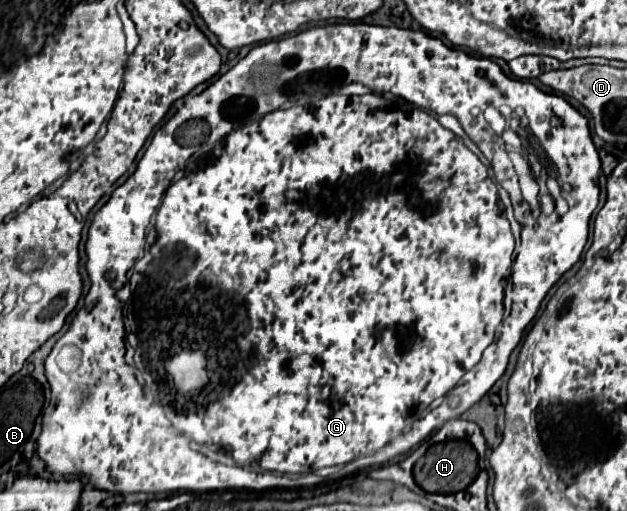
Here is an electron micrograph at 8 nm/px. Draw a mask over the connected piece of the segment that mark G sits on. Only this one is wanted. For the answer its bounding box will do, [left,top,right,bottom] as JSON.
[37,23,601,493]

